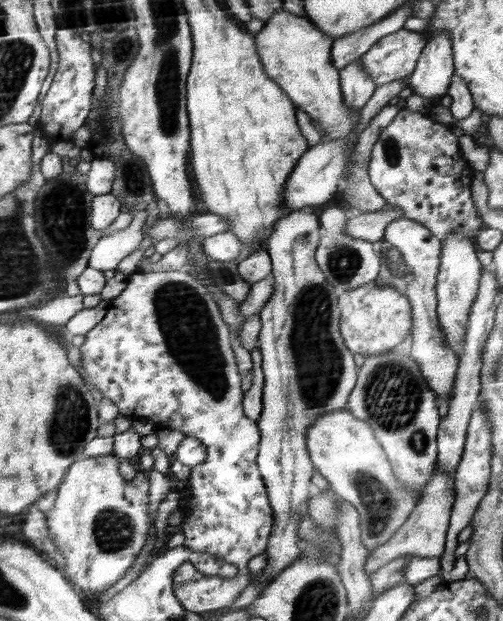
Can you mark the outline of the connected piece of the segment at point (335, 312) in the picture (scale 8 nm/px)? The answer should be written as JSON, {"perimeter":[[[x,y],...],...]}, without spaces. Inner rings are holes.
{"perimeter":[[[304,208],[294,209],[290,211],[284,217],[281,217],[275,225],[273,225],[273,231],[270,234],[270,238],[266,241],[265,250],[267,255],[271,259],[271,274],[269,278],[272,280],[272,287],[274,291],[271,299],[268,300],[266,306],[260,311],[259,317],[261,321],[261,330],[259,333],[259,351],[261,354],[261,368],[264,374],[264,386],[263,386],[263,408],[259,417],[259,429],[262,433],[262,440],[259,444],[259,455],[257,464],[262,473],[264,481],[267,484],[268,493],[272,493],[272,509],[276,509],[276,533],[272,534],[272,545],[267,545],[267,565],[263,570],[264,575],[271,575],[271,581],[275,579],[275,576],[281,575],[284,569],[293,564],[293,561],[297,559],[301,553],[301,549],[298,547],[298,524],[300,524],[301,517],[305,512],[308,498],[308,485],[310,485],[310,479],[314,475],[314,467],[312,467],[312,461],[310,454],[307,453],[307,431],[320,416],[325,413],[334,412],[339,409],[345,409],[349,396],[355,390],[355,385],[358,383],[358,366],[355,364],[355,356],[346,346],[346,342],[343,340],[342,333],[340,331],[340,317],[342,317],[342,310],[339,308],[339,297],[334,295],[334,289],[332,285],[327,283],[327,279],[319,269],[318,263],[315,261],[316,249],[319,248],[321,239],[321,223],[319,217],[312,212],[306,213]]]}

